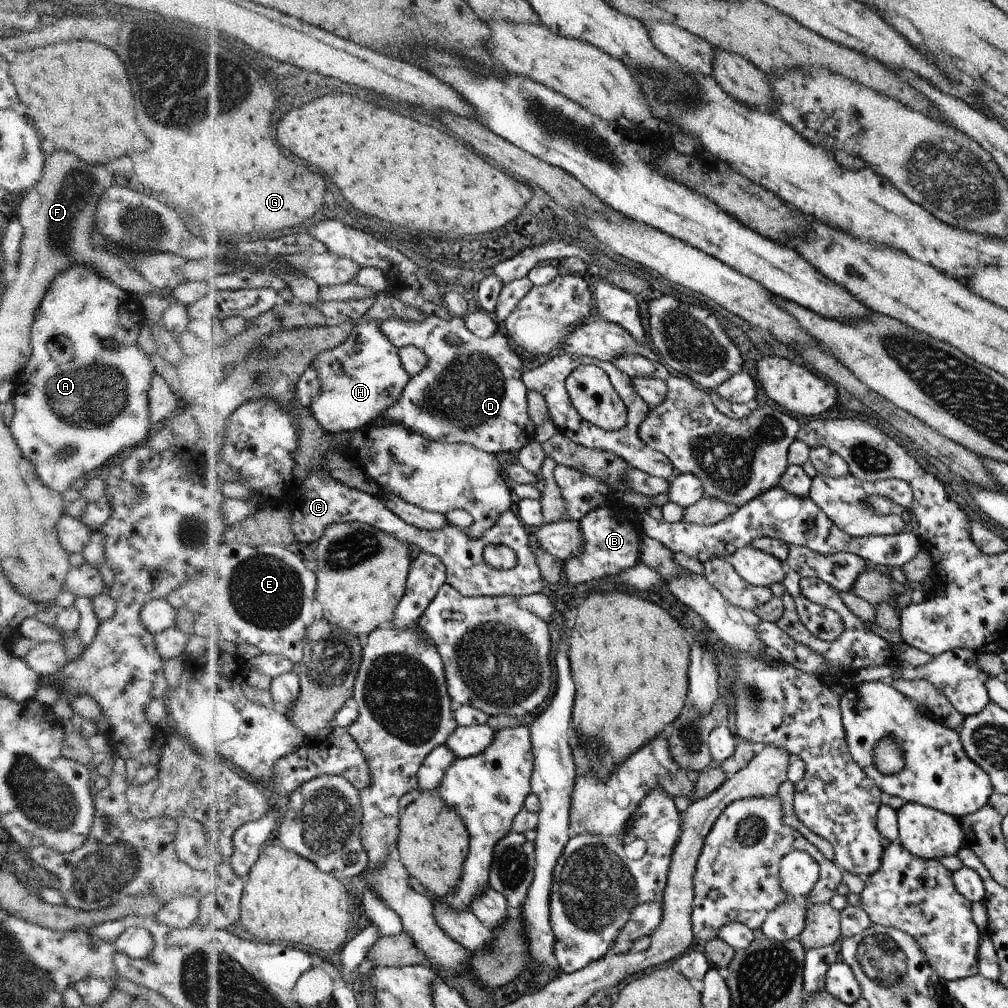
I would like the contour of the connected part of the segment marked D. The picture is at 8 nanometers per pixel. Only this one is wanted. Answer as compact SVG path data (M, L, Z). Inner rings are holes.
M432 315L424 322L404 322L400 318L392 318L383 322L382 330L386 336L398 346L420 346L428 356L430 364L426 370L412 377L408 383L400 402L390 408L386 414L379 415L375 420L376 426L386 424L404 424L414 432L430 440L450 440L454 443L472 444L478 450L488 454L498 452L513 452L524 448L530 441L534 441L534 426L528 420L526 408L526 387L523 378L520 378L520 358L510 348L508 340L500 334L500 329L490 338L480 338L468 330L461 318L445 320L440 316ZM450 336L456 336L460 342L452 344Z

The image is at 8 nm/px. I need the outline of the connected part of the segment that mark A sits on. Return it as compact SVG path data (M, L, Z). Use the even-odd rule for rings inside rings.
M78 264L62 272L50 282L30 332L32 356L14 380L15 411L10 430L22 454L36 466L44 486L62 494L74 480L90 470L103 471L108 458L124 448L140 446L149 438L152 425L148 391L155 372L151 356L138 346L138 336L145 324L143 309L137 296L130 294L94 272L90 266ZM112 338L120 348L104 348L102 342Z

